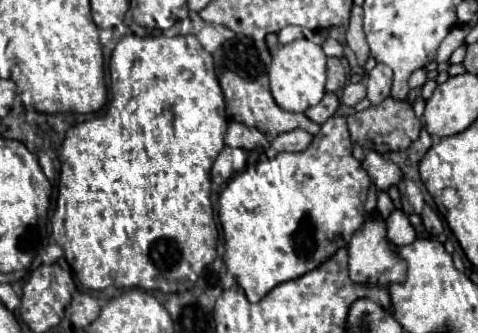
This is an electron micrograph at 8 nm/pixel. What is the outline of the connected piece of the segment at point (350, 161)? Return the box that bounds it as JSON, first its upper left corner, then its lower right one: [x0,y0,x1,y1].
[219,116,371,302]

